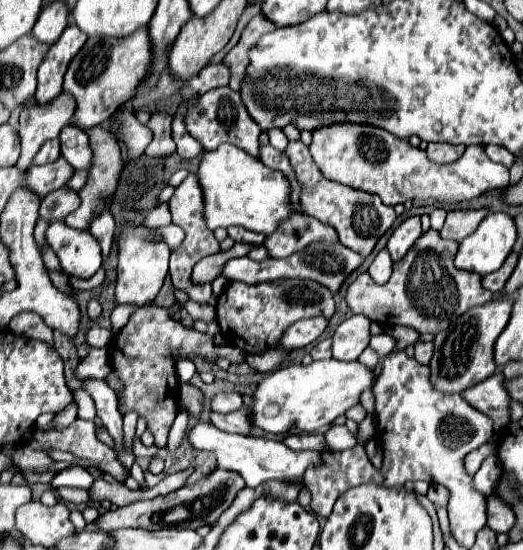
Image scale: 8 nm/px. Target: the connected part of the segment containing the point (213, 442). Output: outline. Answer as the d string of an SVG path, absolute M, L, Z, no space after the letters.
M198 422L190 434L188 434L190 442L194 448L200 450L210 450L216 454L216 466L224 468L224 470L234 470L238 472L244 480L246 486L256 488L258 484L264 482L286 482L286 484L304 484L304 472L308 466L322 466L322 456L320 452L314 450L290 450L288 446L284 446L278 440L266 440L266 438L258 438L258 436L242 436L242 434L228 434L218 430L212 424L206 422Z

